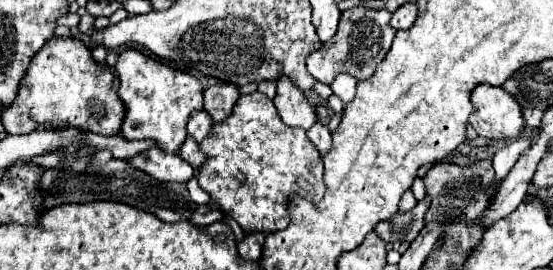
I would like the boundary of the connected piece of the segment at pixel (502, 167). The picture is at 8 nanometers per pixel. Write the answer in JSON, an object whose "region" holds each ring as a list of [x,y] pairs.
{"region":[[[521,137],[509,145],[505,145],[503,149],[499,149],[493,157],[493,169],[497,173],[497,181],[503,181],[509,173],[509,169],[515,165],[515,161],[519,159],[519,155],[531,145],[531,141],[527,137]]]}

